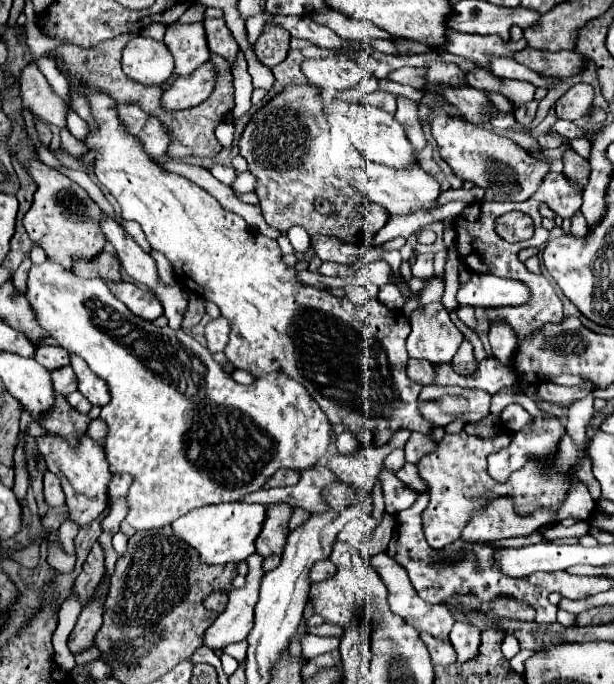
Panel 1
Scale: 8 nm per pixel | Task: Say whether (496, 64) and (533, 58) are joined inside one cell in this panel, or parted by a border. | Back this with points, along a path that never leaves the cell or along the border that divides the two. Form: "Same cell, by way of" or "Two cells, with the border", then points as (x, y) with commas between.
Two cells, with the border (513, 58), (517, 63), (528, 67), (531, 71), (552, 80)

